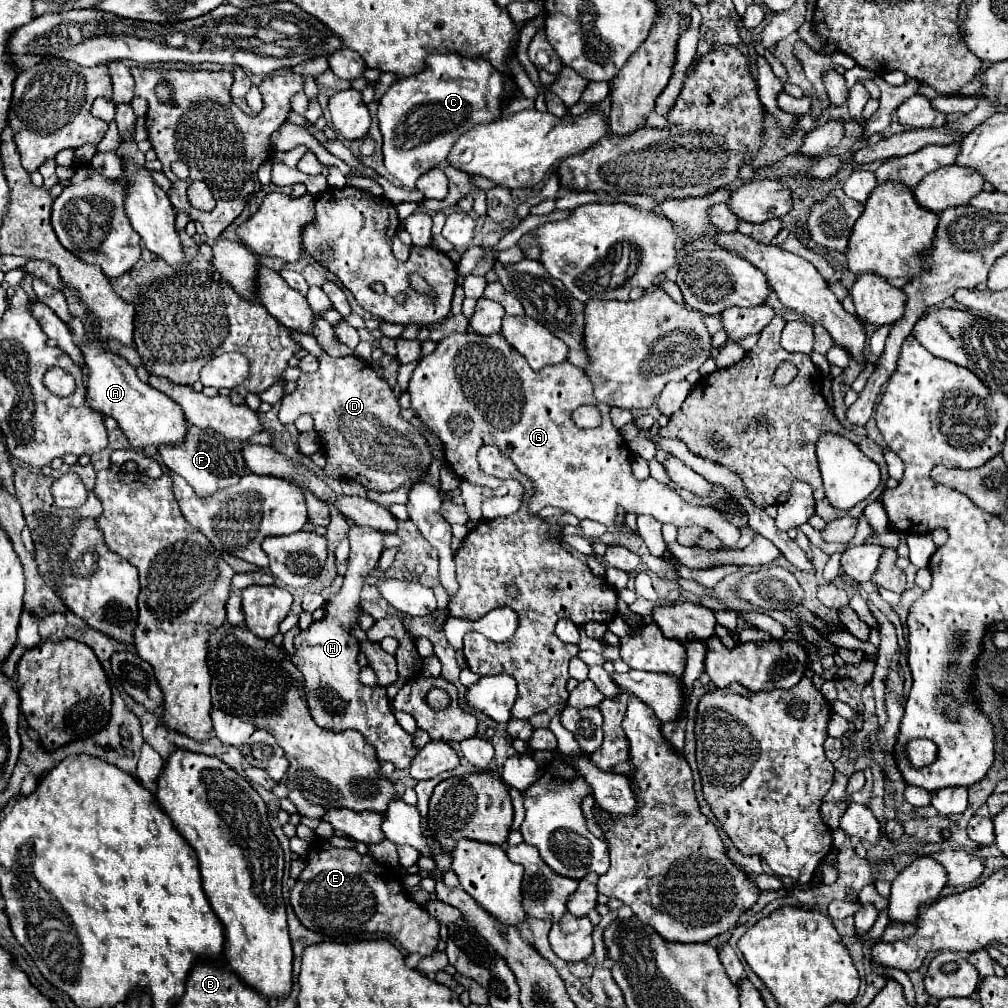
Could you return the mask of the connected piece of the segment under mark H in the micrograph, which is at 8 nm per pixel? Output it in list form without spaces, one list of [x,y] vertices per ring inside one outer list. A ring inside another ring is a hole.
[[[364,526],[350,528],[350,560],[344,574],[344,584],[340,592],[326,602],[326,616],[312,622],[310,630],[300,632],[294,638],[298,654],[292,656],[292,662],[304,674],[306,700],[320,728],[332,732],[358,730],[364,734],[366,742],[376,748],[378,760],[390,760],[396,764],[396,768],[410,768],[412,758],[418,754],[418,748],[412,744],[414,736],[404,732],[404,728],[396,722],[388,704],[386,690],[370,688],[360,682],[362,668],[358,664],[358,640],[348,634],[348,628],[356,624],[356,618],[360,614],[360,590],[364,576],[368,574],[368,570],[376,568],[384,550],[384,538],[386,534],[378,534],[378,530],[366,530]]]

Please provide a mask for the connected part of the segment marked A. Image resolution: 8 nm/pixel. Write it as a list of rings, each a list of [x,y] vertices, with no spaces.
[[[90,336],[88,342],[82,344],[82,354],[90,370],[86,404],[94,410],[100,410],[106,416],[112,416],[118,422],[120,430],[124,432],[132,448],[140,450],[146,446],[162,446],[162,444],[180,446],[184,442],[188,430],[186,418],[182,418],[182,408],[172,398],[140,382],[136,370],[124,358],[100,348],[98,338]]]

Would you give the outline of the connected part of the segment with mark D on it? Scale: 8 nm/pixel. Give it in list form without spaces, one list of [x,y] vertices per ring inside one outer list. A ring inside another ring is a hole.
[[[290,332],[300,346],[314,354],[320,368],[312,374],[302,374],[298,388],[284,396],[280,422],[294,422],[300,414],[312,414],[314,428],[326,450],[326,474],[334,478],[350,478],[366,490],[392,492],[400,486],[412,488],[422,480],[432,462],[432,452],[426,438],[410,422],[400,416],[400,402],[386,380],[378,378],[371,366],[356,356],[332,358],[322,350],[312,334]]]

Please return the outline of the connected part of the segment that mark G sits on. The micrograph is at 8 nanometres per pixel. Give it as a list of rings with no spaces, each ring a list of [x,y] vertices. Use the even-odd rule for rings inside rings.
[[[472,330],[466,332],[452,332],[446,338],[442,338],[436,344],[436,350],[428,356],[424,356],[418,364],[418,368],[412,372],[408,394],[412,396],[412,408],[420,416],[420,420],[438,434],[438,438],[444,444],[444,456],[448,466],[462,478],[472,484],[488,486],[492,490],[502,486],[502,480],[494,480],[486,476],[476,460],[476,452],[484,444],[492,444],[500,448],[502,454],[506,454],[522,474],[530,476],[534,482],[534,496],[530,498],[530,512],[538,514],[542,508],[552,506],[560,508],[564,512],[574,514],[578,520],[596,520],[606,526],[612,534],[624,534],[624,536],[636,536],[636,532],[624,524],[616,522],[616,508],[624,508],[626,512],[634,514],[650,514],[658,522],[670,522],[674,526],[704,526],[712,534],[716,534],[724,546],[734,546],[740,538],[740,530],[726,522],[722,514],[716,508],[710,506],[692,506],[684,502],[670,486],[662,486],[660,482],[646,478],[638,480],[630,466],[630,452],[626,450],[624,440],[616,432],[614,424],[610,422],[610,406],[598,402],[592,394],[592,382],[586,378],[584,370],[572,366],[570,362],[546,366],[540,372],[534,372],[528,362],[524,360],[518,350],[514,350],[506,338],[502,338],[502,332],[482,336],[474,334]],[[592,402],[600,414],[602,424],[598,428],[578,428],[572,420],[572,412],[584,404]]]

